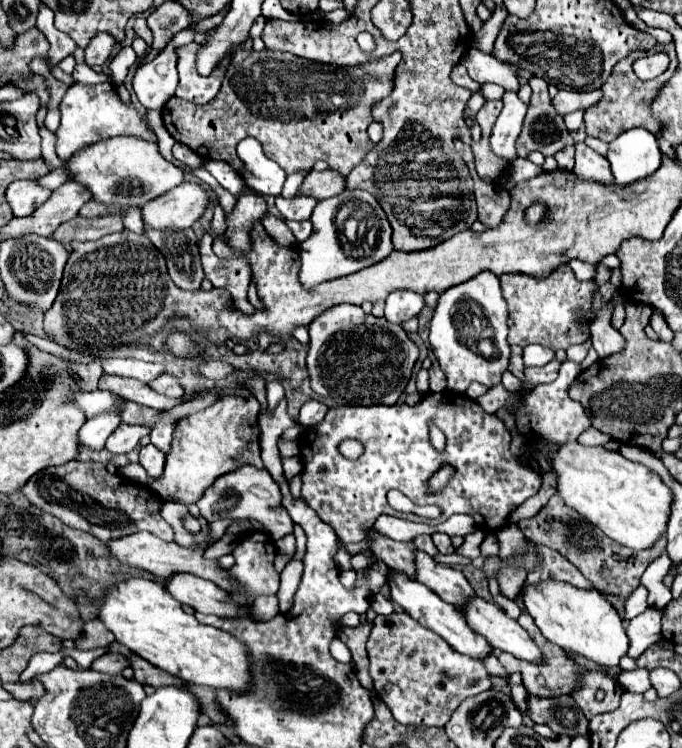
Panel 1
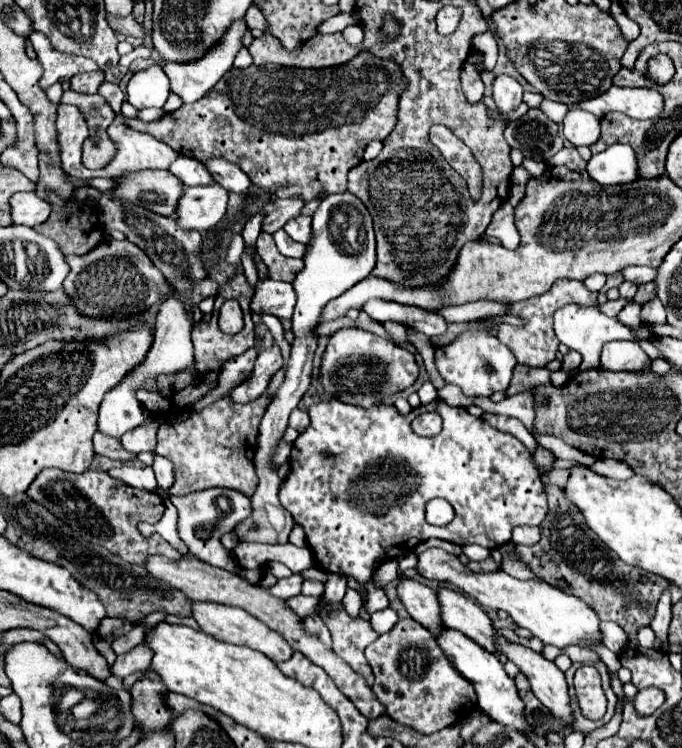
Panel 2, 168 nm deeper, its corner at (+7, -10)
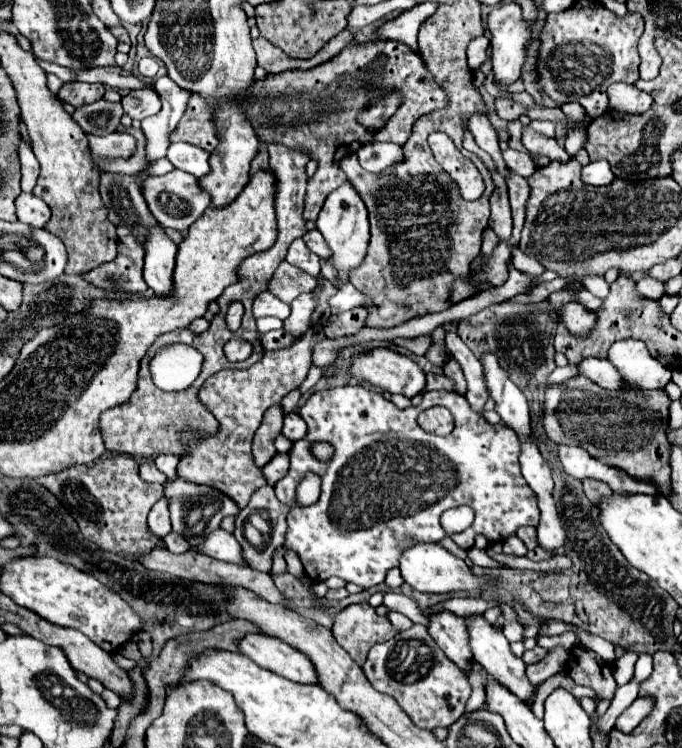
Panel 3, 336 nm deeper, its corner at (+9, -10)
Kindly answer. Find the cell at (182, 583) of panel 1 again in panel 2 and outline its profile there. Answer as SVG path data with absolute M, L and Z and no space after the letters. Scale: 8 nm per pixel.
M194 603L194 619L204 633L208 633L224 643L256 649L256 651L264 653L268 659L272 659L274 663L280 663L280 661L286 661L292 657L292 647L288 647L288 643L282 635L278 635L268 625L264 625L262 621L256 621L252 615L248 615L246 611L242 611L238 607L216 605L216 603Z

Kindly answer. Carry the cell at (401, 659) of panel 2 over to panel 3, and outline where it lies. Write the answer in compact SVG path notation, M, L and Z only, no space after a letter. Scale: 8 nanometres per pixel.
M412 625L410 629L394 635L394 639L374 645L362 669L374 689L392 695L406 715L418 727L428 731L436 727L450 727L456 719L460 719L472 693L466 673L446 659L444 651L434 643L424 625Z

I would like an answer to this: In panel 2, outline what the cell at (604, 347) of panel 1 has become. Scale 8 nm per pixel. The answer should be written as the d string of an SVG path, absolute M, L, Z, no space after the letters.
M612 341L602 349L600 367L606 371L642 373L652 367L652 359L636 341Z

